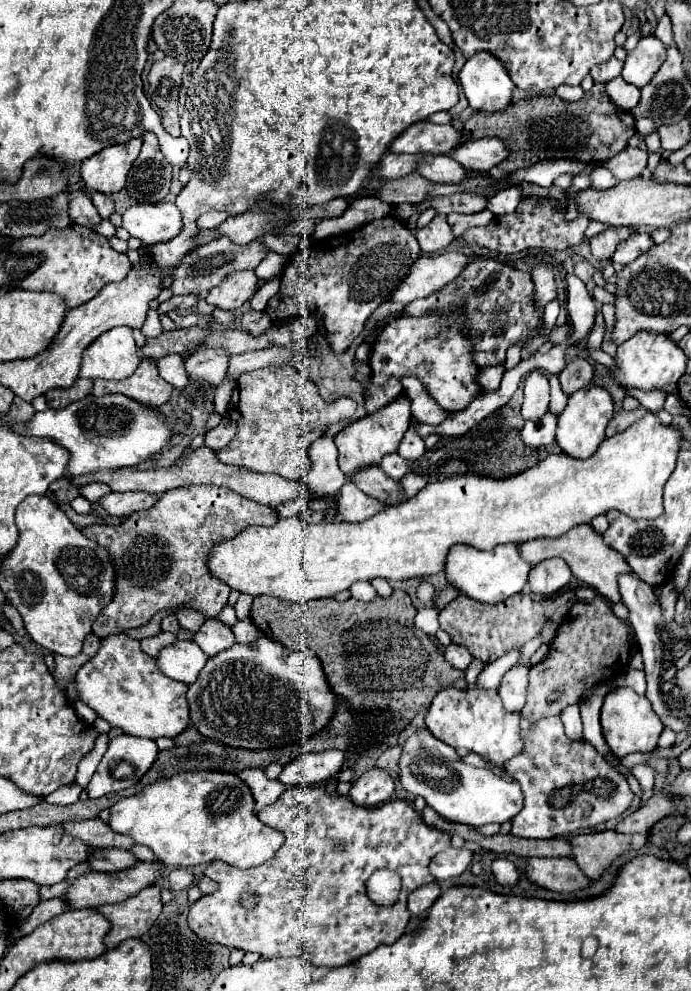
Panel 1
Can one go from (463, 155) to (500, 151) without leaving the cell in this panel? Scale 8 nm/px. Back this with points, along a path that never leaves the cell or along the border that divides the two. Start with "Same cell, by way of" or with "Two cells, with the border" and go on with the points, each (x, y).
Same cell, by way of (482, 148)

